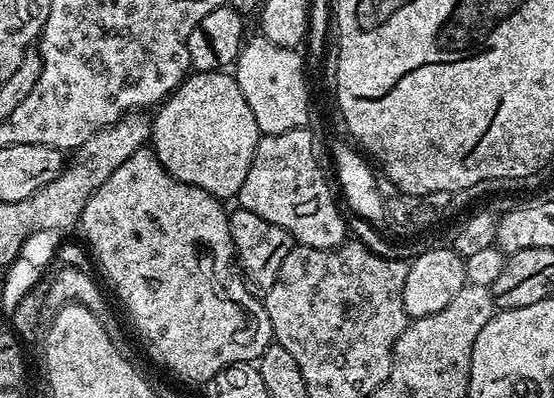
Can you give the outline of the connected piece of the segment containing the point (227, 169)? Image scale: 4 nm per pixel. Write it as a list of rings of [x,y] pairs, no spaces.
[[[229,71],[211,73],[190,72],[185,80],[160,102],[157,114],[152,114],[151,148],[154,155],[163,163],[163,167],[177,181],[199,187],[218,199],[236,198],[247,171],[251,171],[251,159],[255,159],[255,147],[261,142],[262,134],[239,91],[236,76]]]

